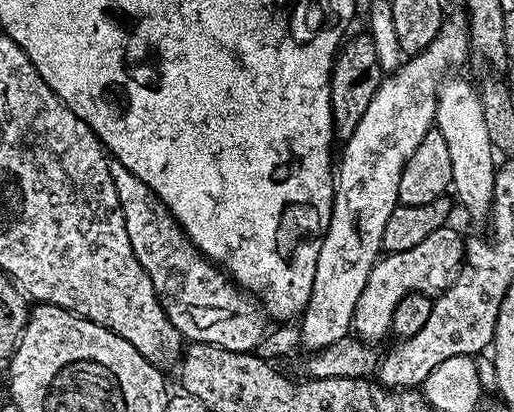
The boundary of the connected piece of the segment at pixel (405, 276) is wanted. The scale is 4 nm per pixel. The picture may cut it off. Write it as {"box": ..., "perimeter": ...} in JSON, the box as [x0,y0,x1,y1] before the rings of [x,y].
{"box":[351,224,465,344],"perimeter":[[[448,224],[437,228],[433,236],[425,236],[425,240],[421,240],[417,248],[409,248],[409,252],[380,257],[369,272],[365,292],[361,292],[361,300],[357,300],[357,308],[351,321],[354,337],[368,344],[379,344],[383,337],[392,333],[391,317],[402,297],[416,292],[438,296],[450,286],[463,263],[465,241],[464,235],[459,235],[453,226]]]}

